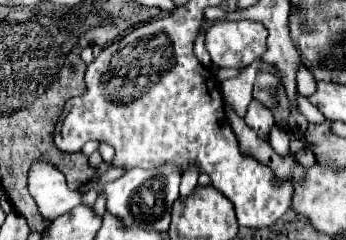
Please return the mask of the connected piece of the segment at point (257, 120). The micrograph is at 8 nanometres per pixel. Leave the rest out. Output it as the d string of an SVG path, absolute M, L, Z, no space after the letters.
M249 104L245 124L257 132L257 136L265 142L269 142L269 134L275 126L275 118L267 108L261 108L261 104Z

